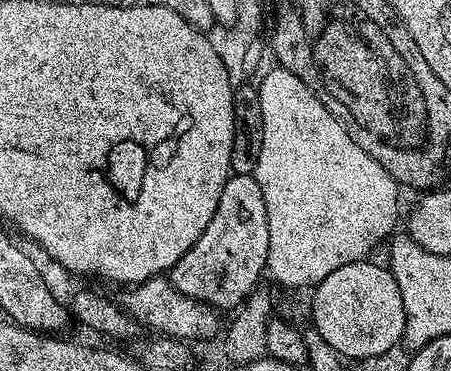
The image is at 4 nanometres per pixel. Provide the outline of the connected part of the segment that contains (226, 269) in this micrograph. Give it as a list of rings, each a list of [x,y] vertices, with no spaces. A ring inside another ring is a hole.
[[[230,175],[223,186],[219,206],[207,230],[199,234],[199,242],[179,258],[171,270],[170,283],[176,290],[191,298],[213,300],[222,307],[239,308],[258,285],[257,279],[266,269],[269,258],[269,235],[264,218],[264,205],[252,175]]]

